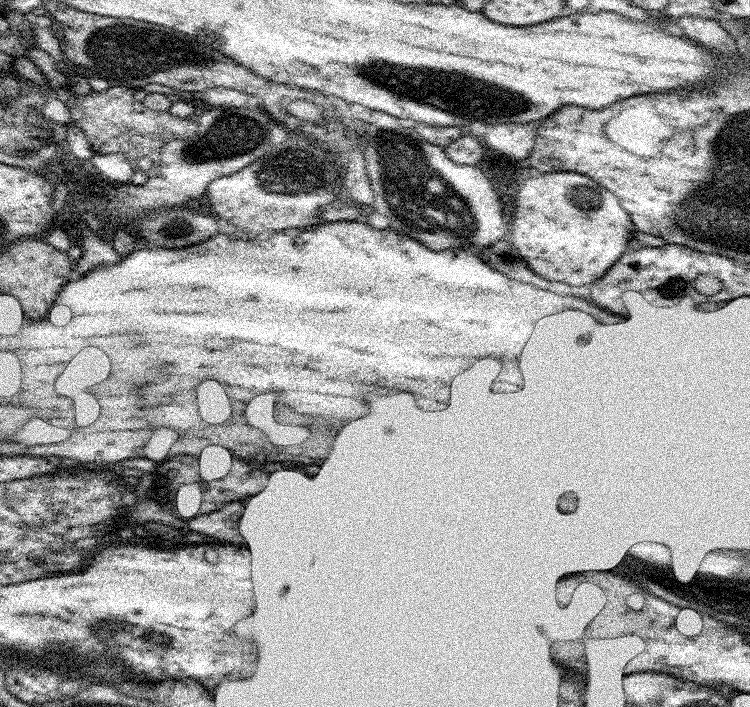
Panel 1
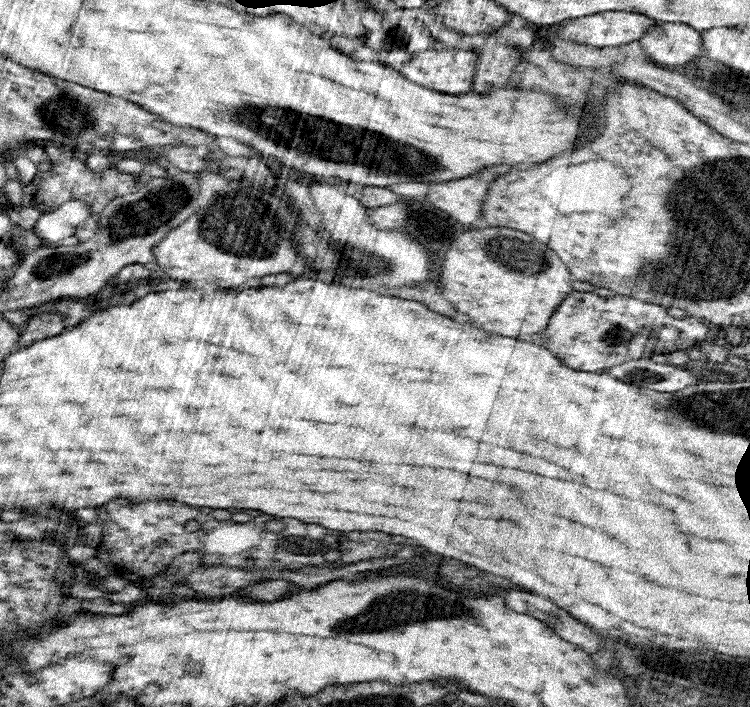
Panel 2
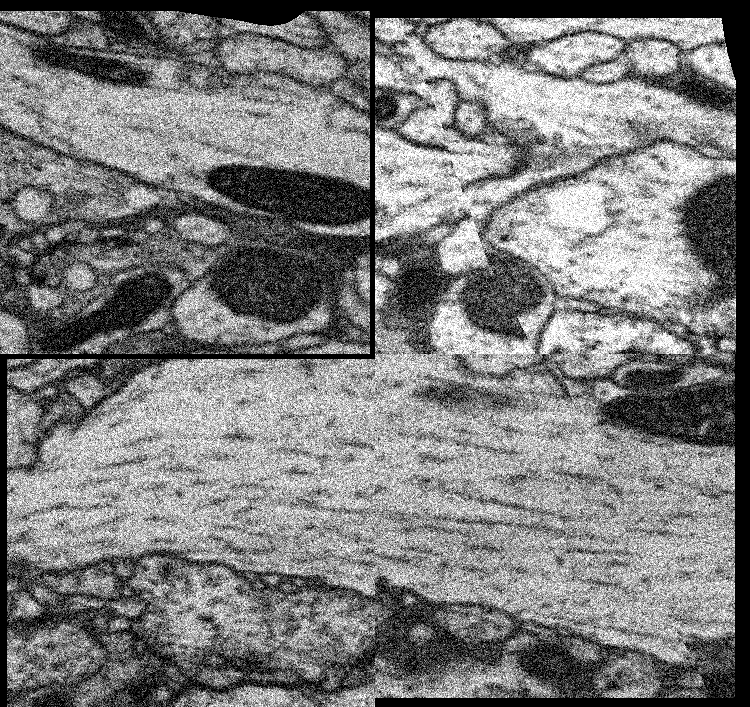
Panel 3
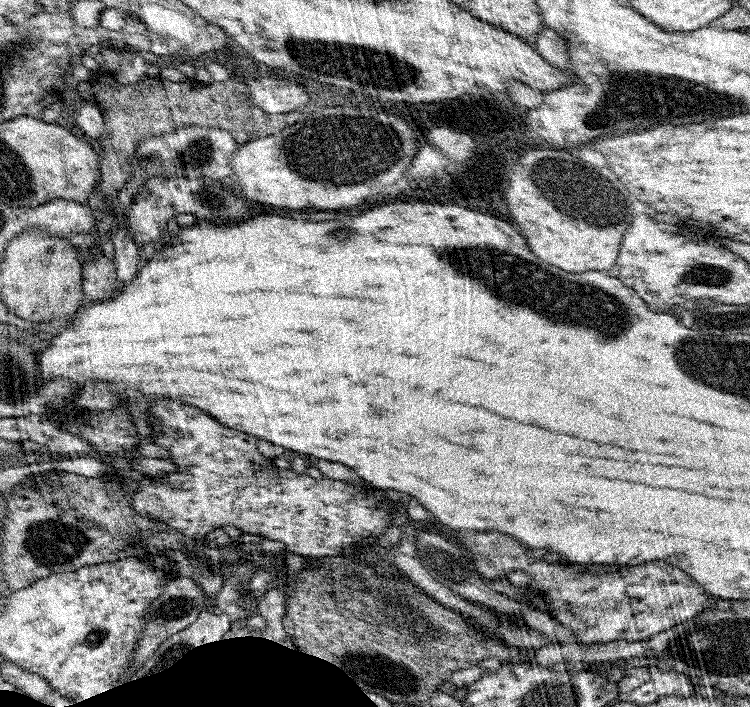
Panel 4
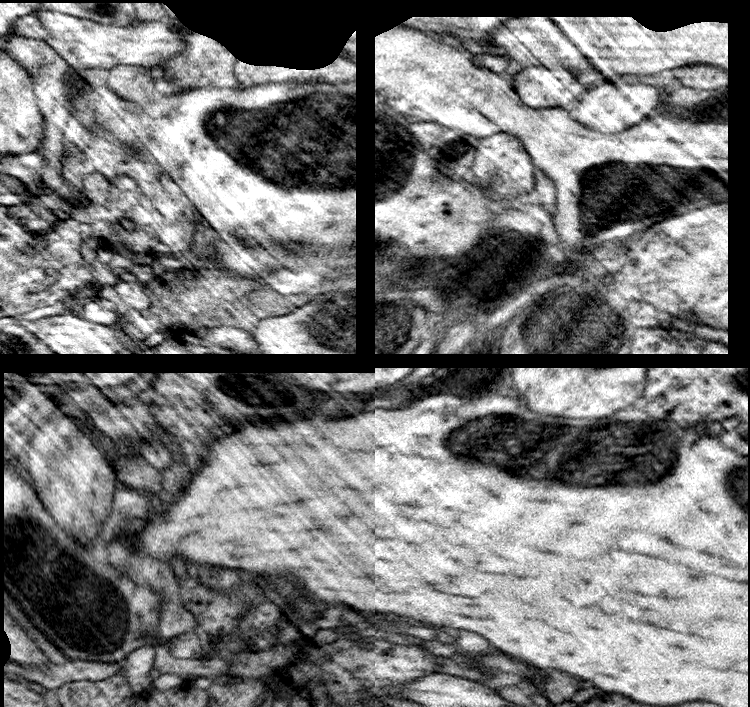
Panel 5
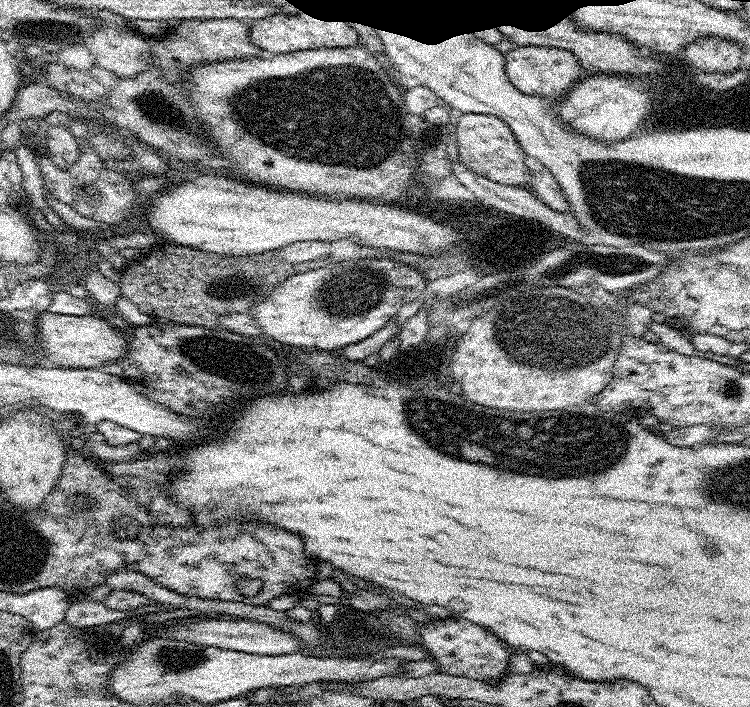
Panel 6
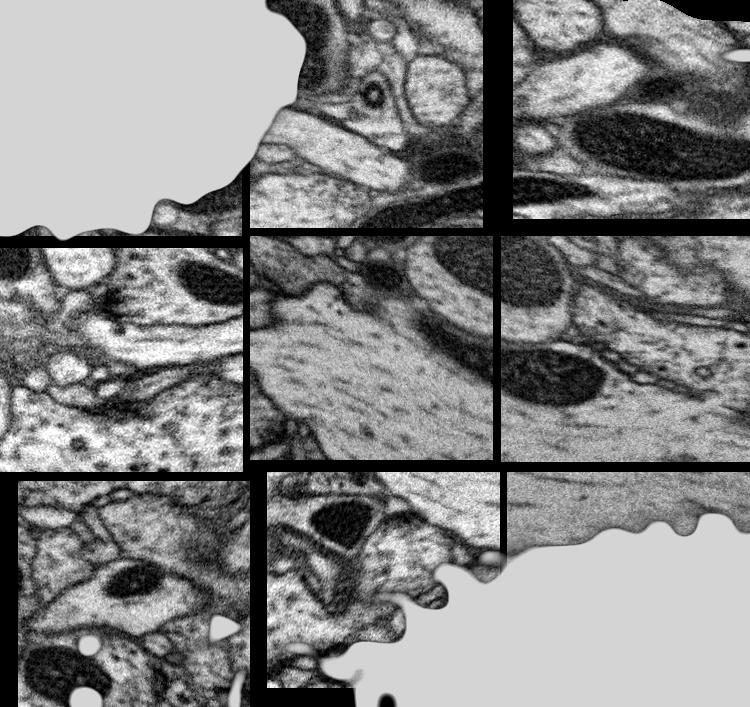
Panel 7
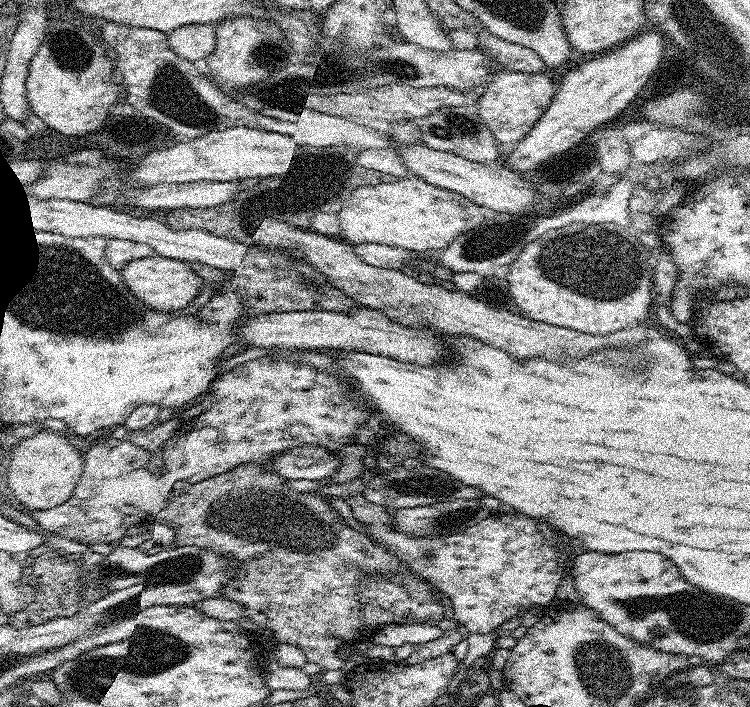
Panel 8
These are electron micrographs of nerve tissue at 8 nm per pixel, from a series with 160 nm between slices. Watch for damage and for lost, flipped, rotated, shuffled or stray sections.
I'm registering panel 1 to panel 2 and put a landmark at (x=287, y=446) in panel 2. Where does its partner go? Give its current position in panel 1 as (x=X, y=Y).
(x=355, y=395)

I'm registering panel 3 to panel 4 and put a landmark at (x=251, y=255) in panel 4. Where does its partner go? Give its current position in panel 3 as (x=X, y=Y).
(x=226, y=385)

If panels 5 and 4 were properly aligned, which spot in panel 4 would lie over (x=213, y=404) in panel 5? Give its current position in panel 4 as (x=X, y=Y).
(x=180, y=222)

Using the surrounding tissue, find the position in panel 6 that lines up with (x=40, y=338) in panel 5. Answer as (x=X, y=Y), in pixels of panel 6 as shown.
(x=13, y=334)

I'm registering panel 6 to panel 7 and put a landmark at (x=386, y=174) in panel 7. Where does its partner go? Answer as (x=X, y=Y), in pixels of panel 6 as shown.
(x=459, y=245)

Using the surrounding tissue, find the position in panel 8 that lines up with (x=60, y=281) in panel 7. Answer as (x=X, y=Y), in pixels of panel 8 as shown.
(x=132, y=315)

